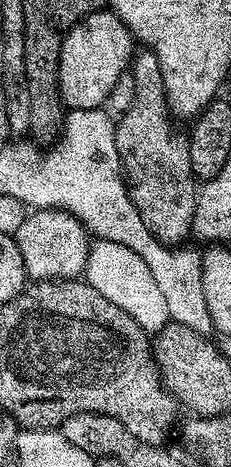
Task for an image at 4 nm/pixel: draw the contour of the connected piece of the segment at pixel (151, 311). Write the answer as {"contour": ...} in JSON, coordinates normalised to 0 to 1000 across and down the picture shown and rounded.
{"contour":[[[398,514],[394,535],[377,548],[368,600],[472,649],[506,649],[541,675],[558,675],[615,704],[684,709],[710,704],[740,687],[732,655],[714,649],[714,630],[680,617],[680,604],[645,580],[641,567],[610,557],[610,546],[558,529],[524,529],[524,520]]]}

